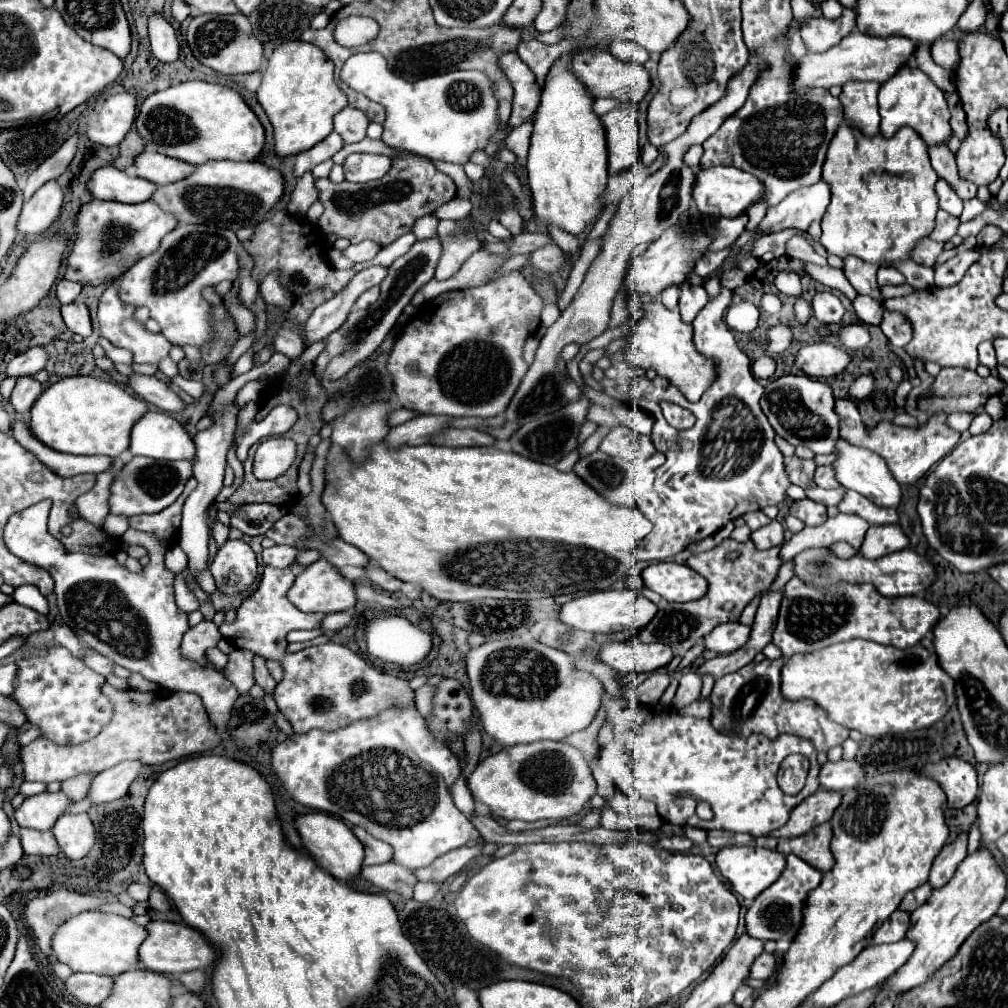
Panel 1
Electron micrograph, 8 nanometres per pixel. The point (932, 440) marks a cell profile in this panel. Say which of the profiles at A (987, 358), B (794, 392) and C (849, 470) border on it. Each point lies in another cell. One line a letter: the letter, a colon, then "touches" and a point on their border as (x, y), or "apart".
A: apart
B: touches (838, 417)
C: touches (877, 454)

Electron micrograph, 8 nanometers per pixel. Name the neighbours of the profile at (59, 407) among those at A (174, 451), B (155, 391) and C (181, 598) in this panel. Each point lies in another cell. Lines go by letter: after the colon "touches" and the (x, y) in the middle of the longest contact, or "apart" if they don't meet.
A: touches (133, 425)
B: touches (140, 397)
C: apart

